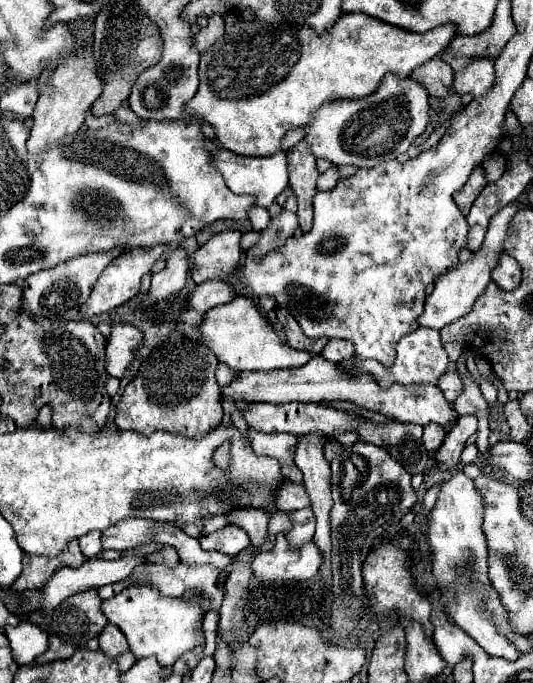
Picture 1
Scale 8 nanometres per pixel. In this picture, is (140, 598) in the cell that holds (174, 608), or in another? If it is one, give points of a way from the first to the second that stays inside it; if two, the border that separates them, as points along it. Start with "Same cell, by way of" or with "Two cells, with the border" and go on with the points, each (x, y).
Same cell, by way of (157, 604)

